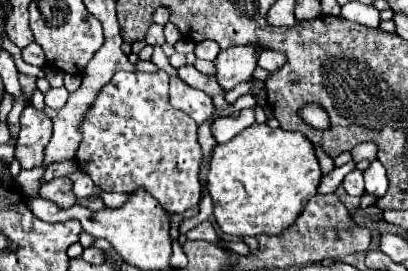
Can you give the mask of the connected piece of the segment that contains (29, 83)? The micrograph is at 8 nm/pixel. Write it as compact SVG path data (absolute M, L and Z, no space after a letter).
M19 74L19 84L21 84L21 90L23 90L23 94L25 94L25 104L29 106L29 104L31 104L31 96L33 96L33 92L37 90L37 78L35 78L35 76Z

